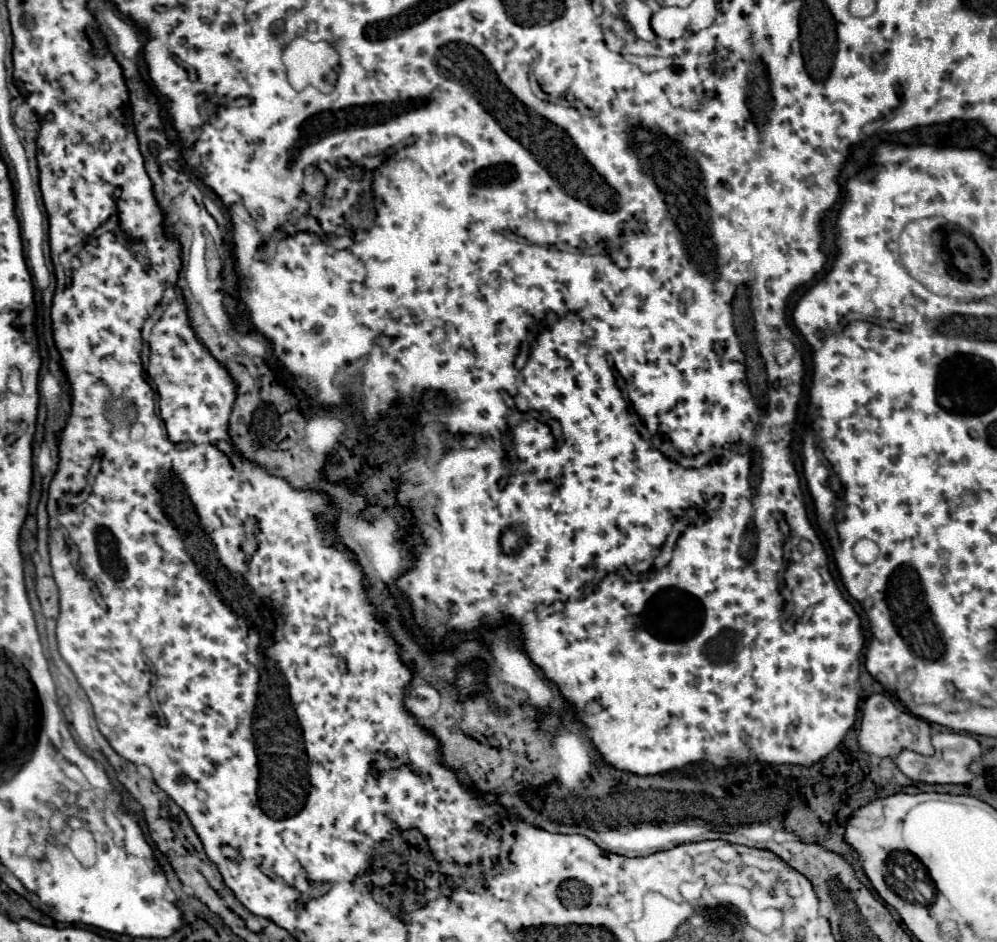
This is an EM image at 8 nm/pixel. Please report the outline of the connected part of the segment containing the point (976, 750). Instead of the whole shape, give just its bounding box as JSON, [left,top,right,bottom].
[894,733,980,783]

